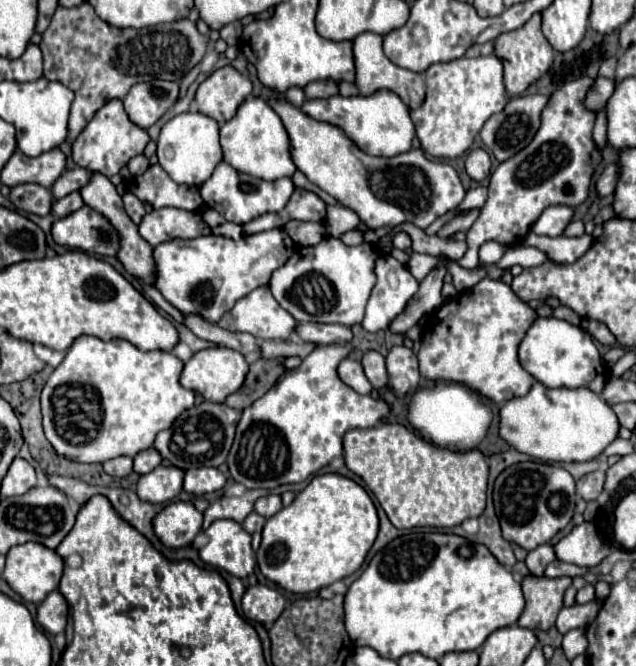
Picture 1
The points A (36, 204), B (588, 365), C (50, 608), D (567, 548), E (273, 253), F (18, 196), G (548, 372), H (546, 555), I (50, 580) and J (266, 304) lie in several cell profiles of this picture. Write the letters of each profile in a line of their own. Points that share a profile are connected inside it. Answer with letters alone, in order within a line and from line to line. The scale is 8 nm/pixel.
A F
B G
C
D
E
H
I
J

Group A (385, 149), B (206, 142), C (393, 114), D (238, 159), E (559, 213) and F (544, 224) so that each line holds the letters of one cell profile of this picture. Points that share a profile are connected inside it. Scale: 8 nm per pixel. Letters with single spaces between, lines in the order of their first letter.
A C
B
D
E F

